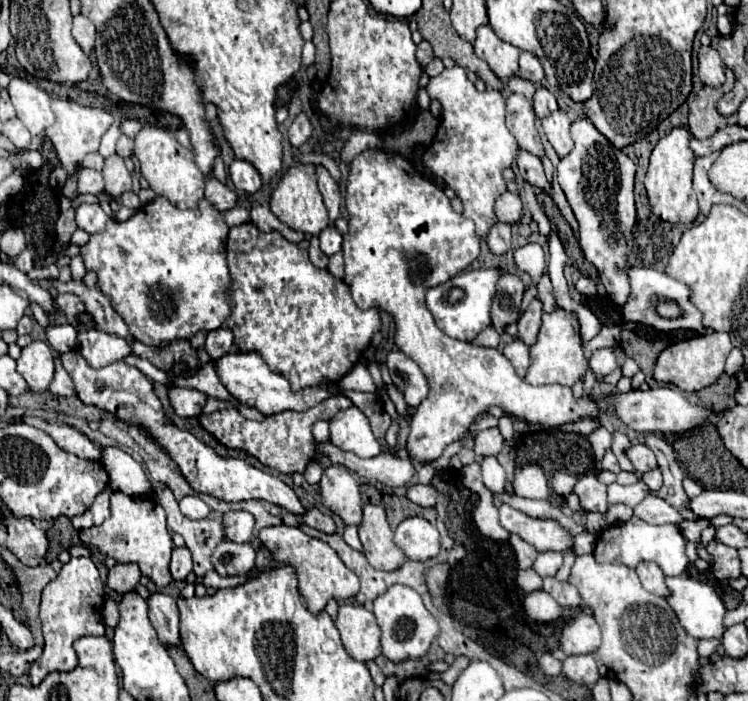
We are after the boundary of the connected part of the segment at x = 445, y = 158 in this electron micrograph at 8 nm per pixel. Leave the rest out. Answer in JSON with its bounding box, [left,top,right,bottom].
[424,66,518,238]

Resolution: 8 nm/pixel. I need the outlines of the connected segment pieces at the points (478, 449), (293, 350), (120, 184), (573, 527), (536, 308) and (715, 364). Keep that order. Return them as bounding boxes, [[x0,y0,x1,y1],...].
[[474,428,504,456],[226,222,380,392],[102,154,132,196],[494,492,586,534],[518,298,544,346],[654,332,732,392]]

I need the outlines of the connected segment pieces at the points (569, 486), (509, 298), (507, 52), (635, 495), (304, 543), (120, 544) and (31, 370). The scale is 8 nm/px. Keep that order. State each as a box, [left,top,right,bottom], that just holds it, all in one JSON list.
[[550,472,578,496],[492,274,524,334],[474,26,520,82],[608,480,650,508],[260,526,360,614],[80,492,174,588],[18,342,54,392]]

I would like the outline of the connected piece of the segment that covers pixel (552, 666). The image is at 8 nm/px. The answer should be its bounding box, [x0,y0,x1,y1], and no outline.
[538,654,562,676]

